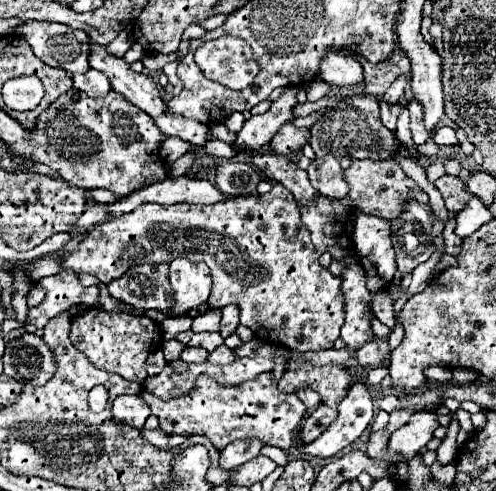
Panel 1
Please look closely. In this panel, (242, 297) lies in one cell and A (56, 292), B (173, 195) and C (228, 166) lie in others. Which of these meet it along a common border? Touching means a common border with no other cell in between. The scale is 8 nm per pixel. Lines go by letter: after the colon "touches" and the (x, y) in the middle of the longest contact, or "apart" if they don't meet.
A: touches (70, 270)
B: touches (168, 205)
C: touches (242, 195)

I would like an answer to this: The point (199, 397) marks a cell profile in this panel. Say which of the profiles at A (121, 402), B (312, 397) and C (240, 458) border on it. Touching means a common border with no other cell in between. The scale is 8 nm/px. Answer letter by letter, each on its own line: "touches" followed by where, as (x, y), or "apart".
A: touches (146, 403)
B: touches (302, 402)
C: touches (242, 439)

